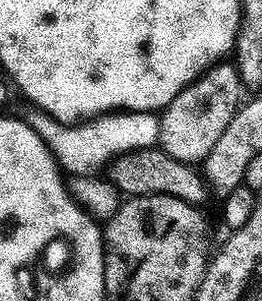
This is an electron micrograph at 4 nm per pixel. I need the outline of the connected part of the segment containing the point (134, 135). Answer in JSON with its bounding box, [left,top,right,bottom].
[25,110,159,176]

